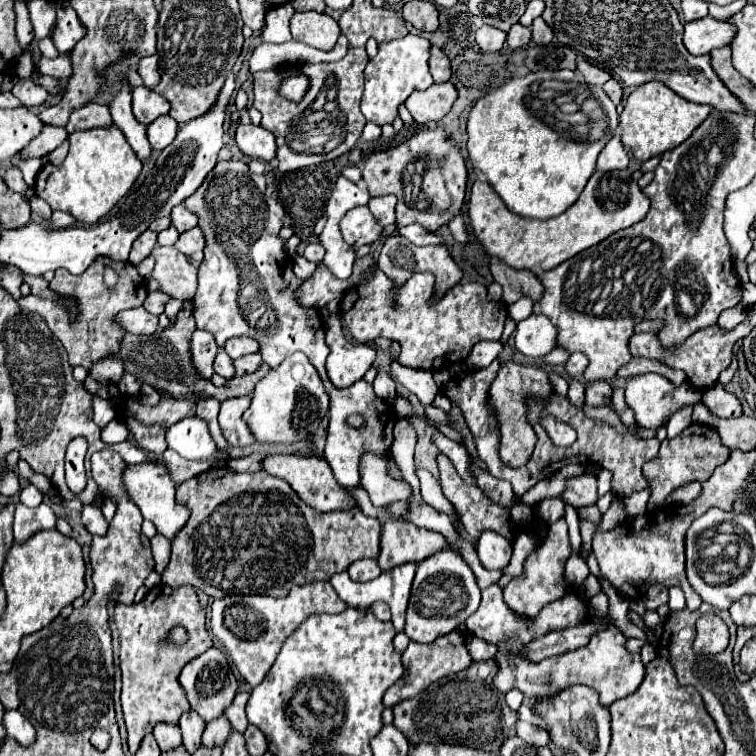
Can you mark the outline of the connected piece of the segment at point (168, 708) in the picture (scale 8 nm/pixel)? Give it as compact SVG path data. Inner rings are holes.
M168 585L152 587L140 603L118 603L114 611L114 623L120 633L120 669L122 669L122 711L128 729L128 747L134 755L142 739L152 733L156 723L176 725L184 713L190 711L184 689L180 687L180 671L186 663L212 647L212 639L206 631L206 615L198 601L196 589L190 585L170 589ZM174 625L188 629L188 643L182 647L158 647L160 637Z

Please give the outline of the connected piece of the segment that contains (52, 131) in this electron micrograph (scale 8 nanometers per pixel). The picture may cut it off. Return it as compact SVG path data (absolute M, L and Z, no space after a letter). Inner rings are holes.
M44 127L44 131L30 141L30 145L24 149L26 157L40 157L44 153L54 151L60 143L64 143L68 139L68 131L62 127Z

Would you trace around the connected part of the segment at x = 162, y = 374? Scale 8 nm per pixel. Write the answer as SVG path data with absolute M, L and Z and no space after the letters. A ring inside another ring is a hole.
M180 311L176 315L176 321L170 321L166 329L158 329L152 335L132 335L124 333L120 341L120 349L112 355L112 359L120 359L124 363L124 373L132 373L150 387L154 387L162 397L172 397L172 399L186 399L186 401L202 401L202 399L216 399L224 401L230 397L240 397L240 395L250 395L254 391L254 385L270 371L266 363L260 365L258 371L244 375L244 377L234 377L228 381L224 387L216 387L210 379L200 377L196 367L192 365L192 349L190 349L190 337L196 331L196 323L190 311ZM182 357L184 367L182 367Z

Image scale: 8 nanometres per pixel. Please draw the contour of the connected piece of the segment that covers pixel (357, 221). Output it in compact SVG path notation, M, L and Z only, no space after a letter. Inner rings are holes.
M368 207L350 209L340 221L340 233L350 247L360 247L364 243L372 243L382 235L382 227L374 221Z

